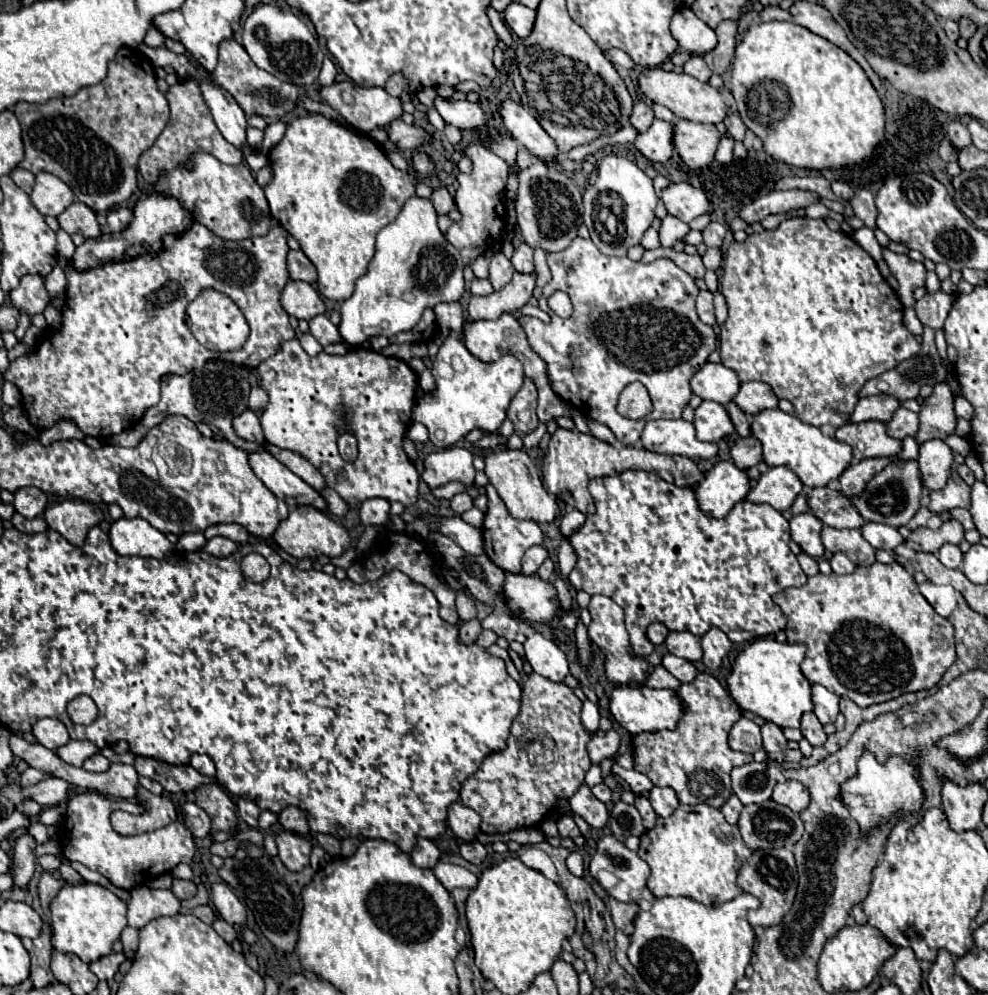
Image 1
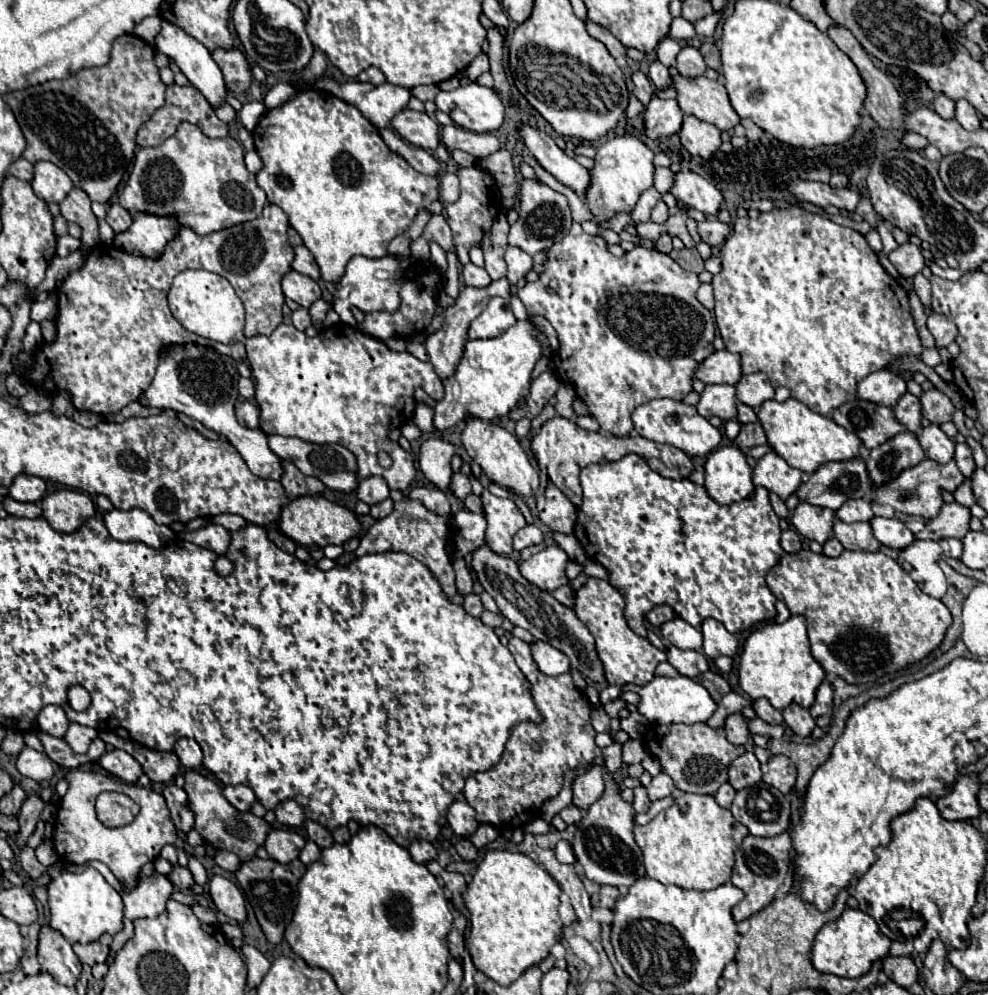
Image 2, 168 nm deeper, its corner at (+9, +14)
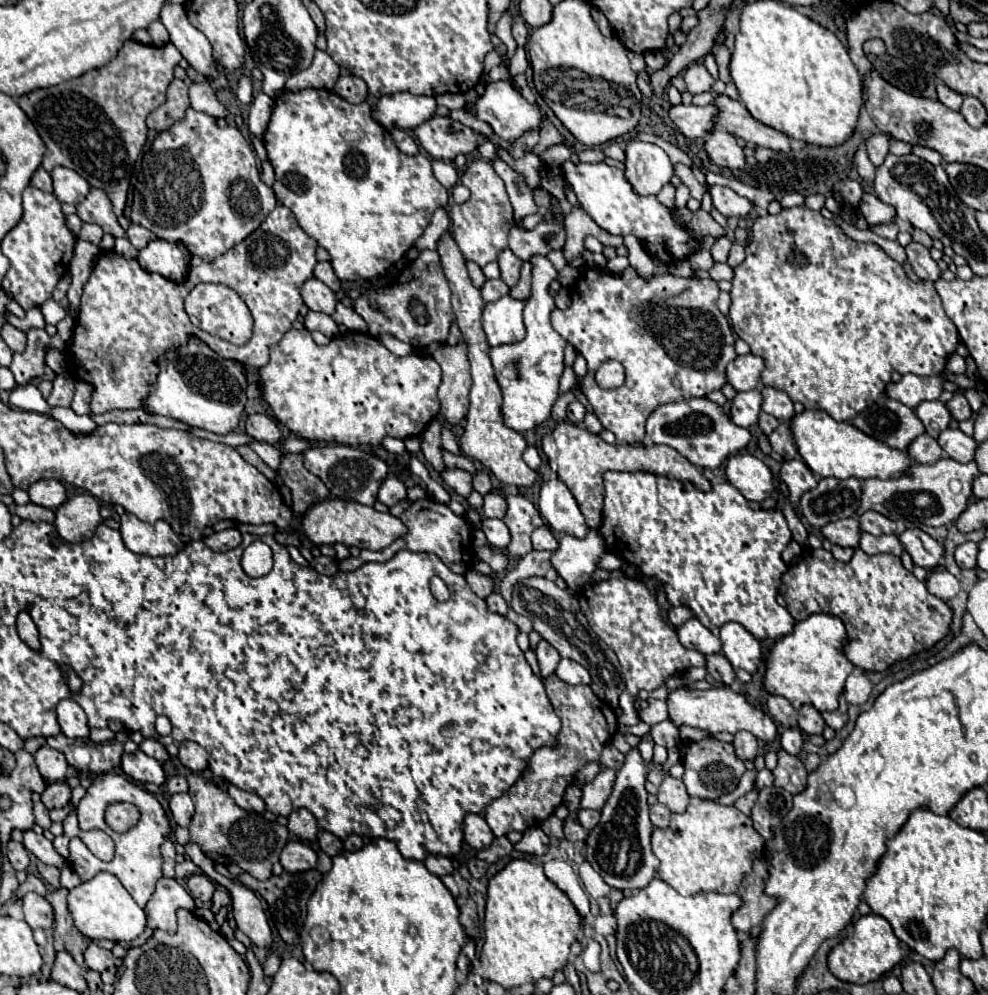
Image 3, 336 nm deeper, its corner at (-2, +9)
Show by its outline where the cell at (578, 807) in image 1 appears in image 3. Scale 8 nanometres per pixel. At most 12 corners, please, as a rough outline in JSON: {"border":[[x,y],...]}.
{"border":[[606,768],[582,788],[580,806],[600,810],[616,770]]}

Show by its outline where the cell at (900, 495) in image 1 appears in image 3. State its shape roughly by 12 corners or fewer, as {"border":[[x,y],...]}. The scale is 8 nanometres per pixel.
{"border":[[920,434],[906,454],[914,464],[934,464],[944,450]]}

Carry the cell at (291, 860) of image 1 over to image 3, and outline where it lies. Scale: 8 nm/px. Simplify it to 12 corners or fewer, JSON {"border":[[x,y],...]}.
{"border":[[290,840],[280,864],[286,872],[316,868],[316,852],[300,840]]}

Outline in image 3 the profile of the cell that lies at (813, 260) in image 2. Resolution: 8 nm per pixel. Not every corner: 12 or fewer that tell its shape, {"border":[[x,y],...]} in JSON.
{"border":[[806,206],[756,218],[732,328],[848,422],[960,334],[932,282]]}

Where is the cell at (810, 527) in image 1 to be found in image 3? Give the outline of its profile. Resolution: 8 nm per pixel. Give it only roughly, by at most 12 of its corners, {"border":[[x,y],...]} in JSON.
{"border":[[856,518],[828,522],[822,536],[832,544],[856,548]]}

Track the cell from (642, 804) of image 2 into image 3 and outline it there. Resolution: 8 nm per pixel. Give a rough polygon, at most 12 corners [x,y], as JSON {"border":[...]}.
{"border":[[656,802],[650,806],[650,820],[664,828],[670,822],[670,810]]}

